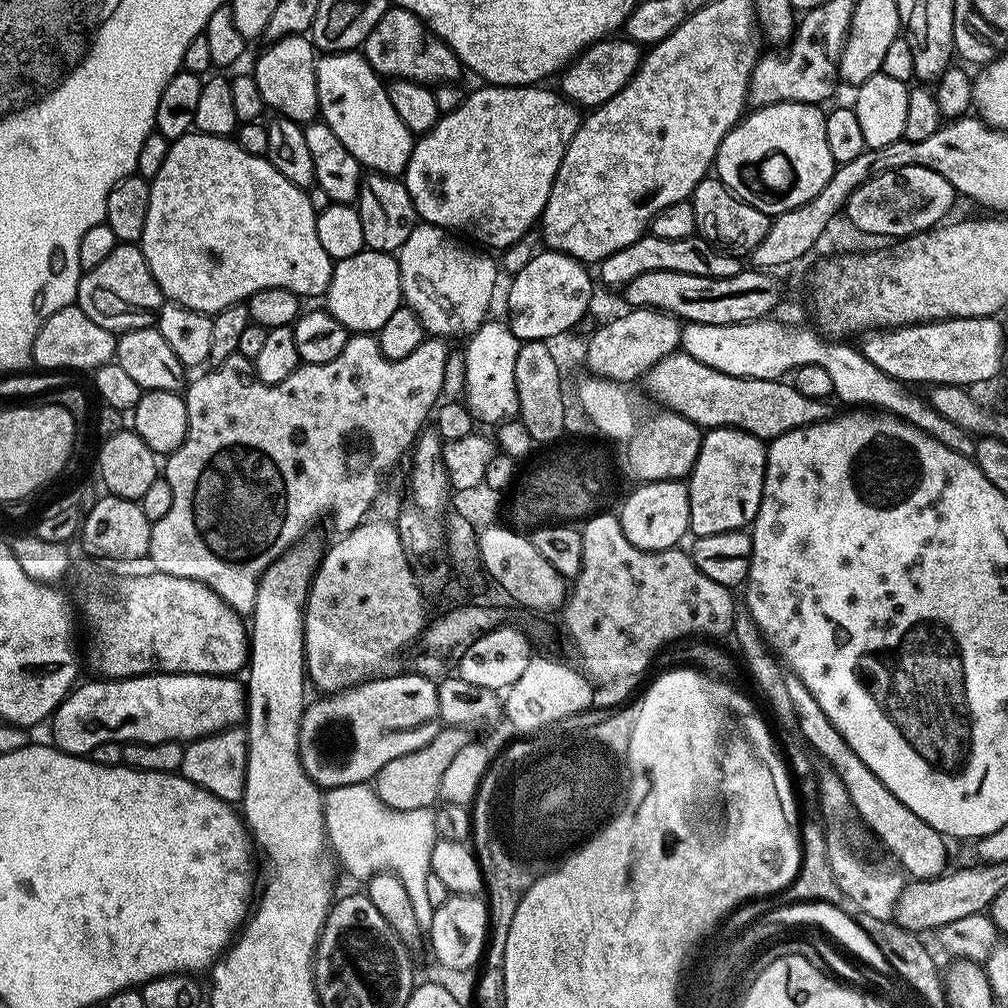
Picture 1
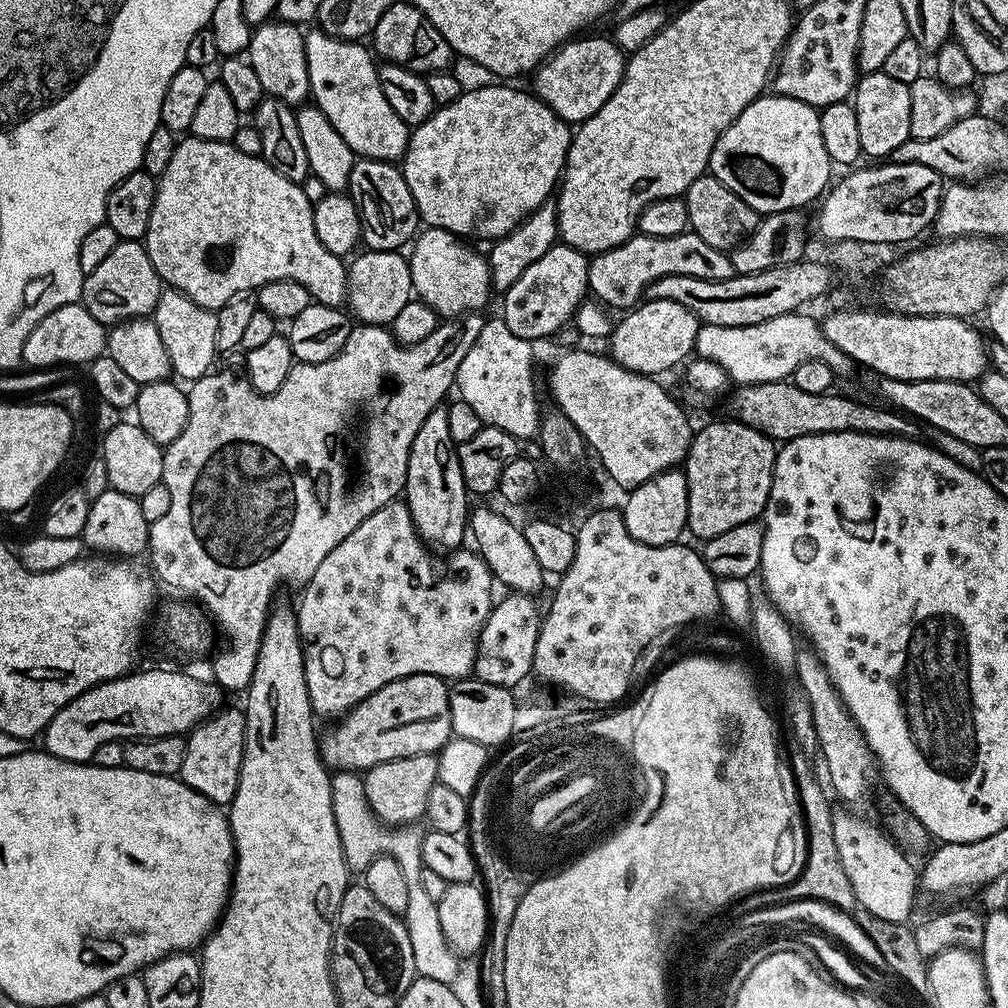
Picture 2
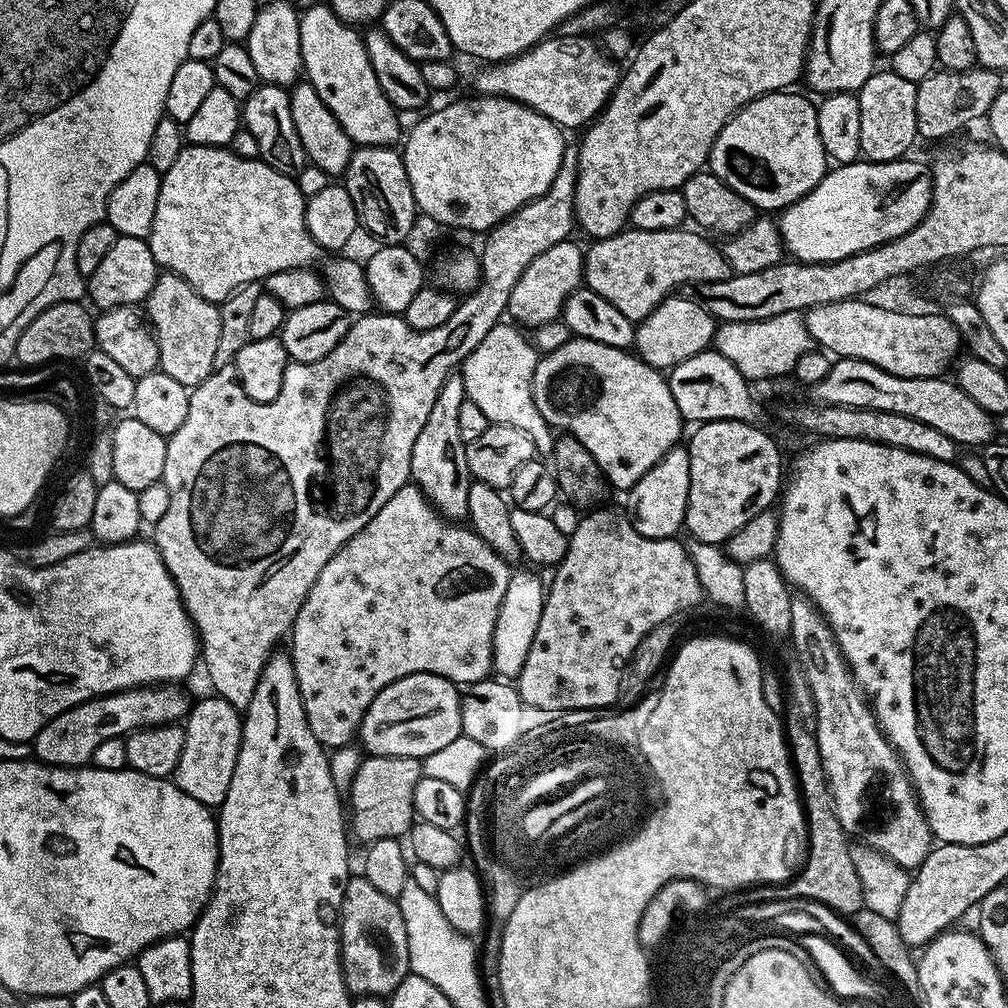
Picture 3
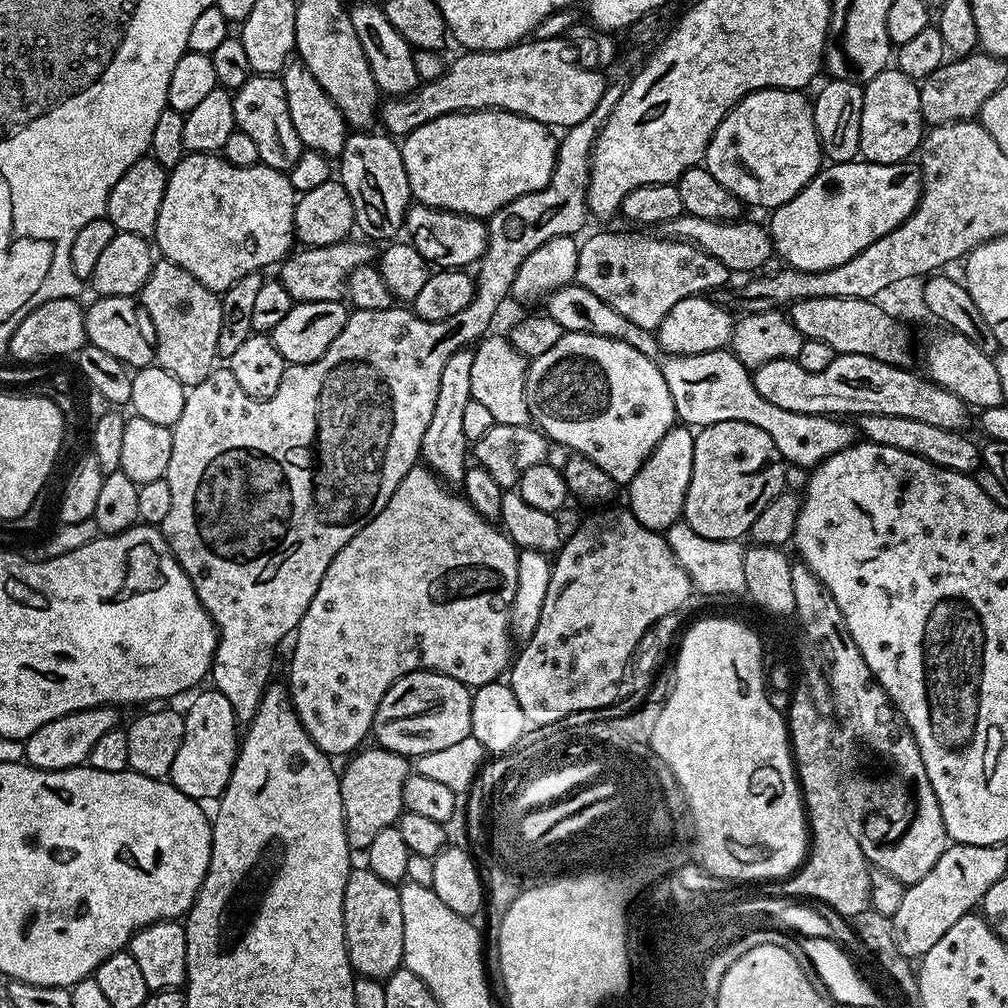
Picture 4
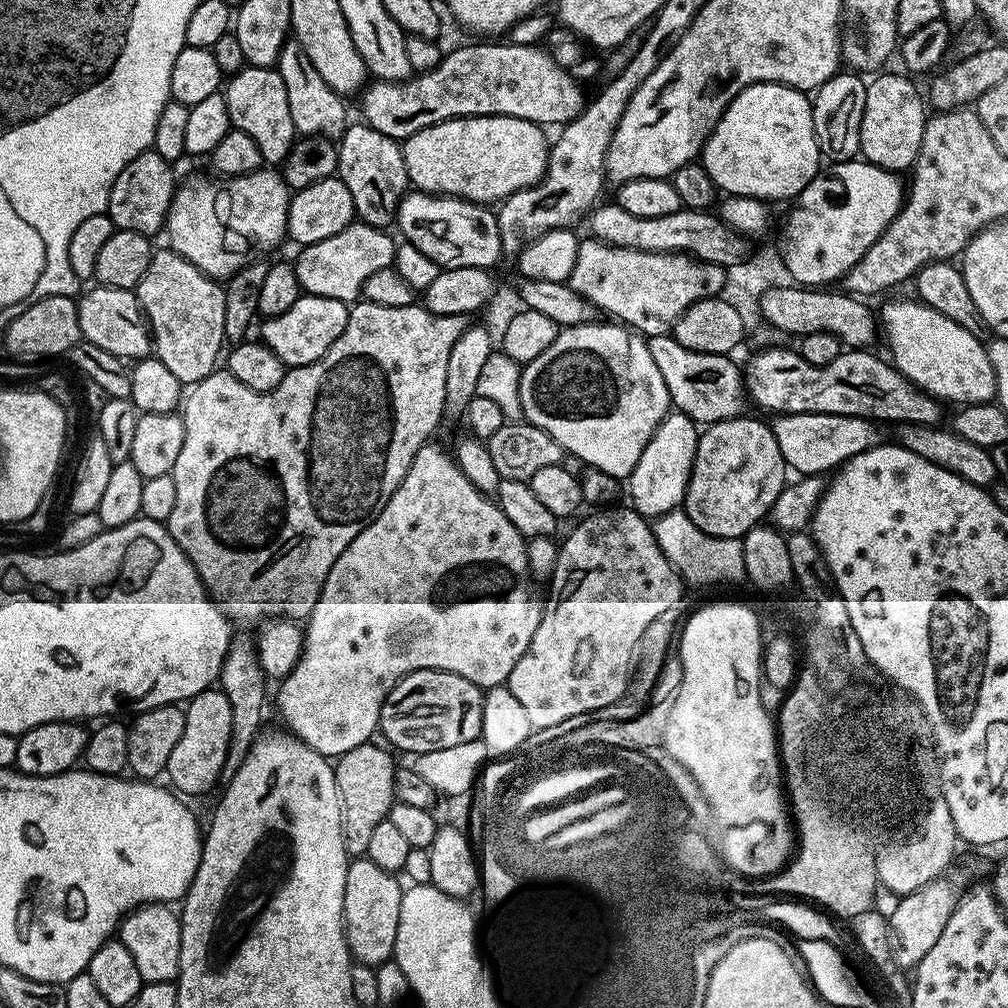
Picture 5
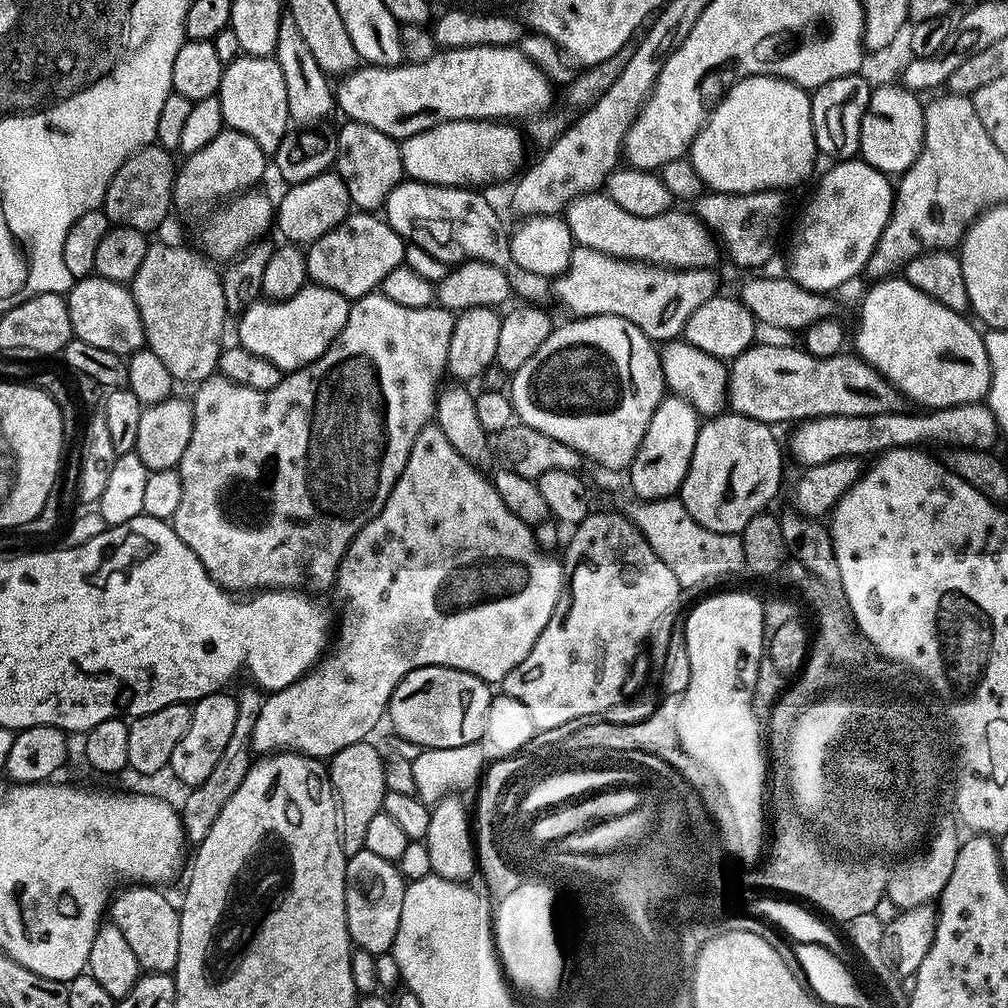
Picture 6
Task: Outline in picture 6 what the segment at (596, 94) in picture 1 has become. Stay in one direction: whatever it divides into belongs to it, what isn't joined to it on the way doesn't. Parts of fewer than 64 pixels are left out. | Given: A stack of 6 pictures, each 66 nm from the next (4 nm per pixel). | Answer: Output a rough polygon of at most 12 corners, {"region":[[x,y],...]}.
{"region":[[519,47],[357,66],[336,106],[399,142],[520,122],[554,85]]}

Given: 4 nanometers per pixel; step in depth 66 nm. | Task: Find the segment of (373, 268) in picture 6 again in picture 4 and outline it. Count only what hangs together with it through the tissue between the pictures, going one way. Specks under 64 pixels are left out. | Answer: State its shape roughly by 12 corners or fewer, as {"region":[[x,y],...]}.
{"region":[[373,245],[293,251],[278,268],[292,301],[344,300]]}

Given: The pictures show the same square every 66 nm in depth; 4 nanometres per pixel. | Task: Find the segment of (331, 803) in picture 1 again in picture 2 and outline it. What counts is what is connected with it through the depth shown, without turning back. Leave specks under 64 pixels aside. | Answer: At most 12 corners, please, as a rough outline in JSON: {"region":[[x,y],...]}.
{"region":[[357,771],[331,777],[349,871],[373,858],[403,866],[402,913],[417,973],[451,985],[461,961],[422,890],[423,829],[381,824]]}

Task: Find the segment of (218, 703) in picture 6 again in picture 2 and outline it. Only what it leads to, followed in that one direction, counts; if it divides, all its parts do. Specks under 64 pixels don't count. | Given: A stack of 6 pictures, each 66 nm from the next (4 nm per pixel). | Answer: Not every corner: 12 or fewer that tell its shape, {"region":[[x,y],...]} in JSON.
{"region":[[221,707],[187,733],[179,779],[221,806],[240,781],[245,730]]}

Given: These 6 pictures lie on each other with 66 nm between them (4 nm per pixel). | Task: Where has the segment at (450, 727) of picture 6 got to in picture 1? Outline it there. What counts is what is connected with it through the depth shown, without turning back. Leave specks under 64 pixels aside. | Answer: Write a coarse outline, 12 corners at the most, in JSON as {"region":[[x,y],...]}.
{"region":[[408,670],[321,695],[300,761],[321,790],[369,783],[430,742],[437,681]]}

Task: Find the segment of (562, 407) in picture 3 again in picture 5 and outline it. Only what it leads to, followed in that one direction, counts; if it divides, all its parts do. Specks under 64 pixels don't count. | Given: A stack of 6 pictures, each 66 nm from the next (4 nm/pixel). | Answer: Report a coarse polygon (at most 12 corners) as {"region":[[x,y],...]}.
{"region":[[561,327],[520,374],[527,423],[623,481],[668,415],[647,341]]}

